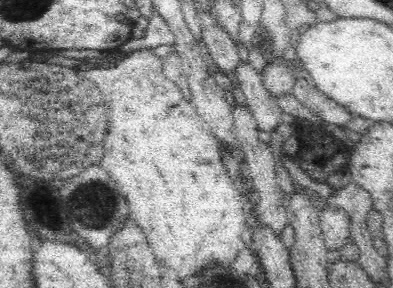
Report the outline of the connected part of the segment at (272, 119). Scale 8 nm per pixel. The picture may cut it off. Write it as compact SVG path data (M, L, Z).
M240 61L236 68L236 80L244 94L245 103L250 107L256 120L257 128L271 134L281 124L283 112L263 86L256 68L249 62Z

